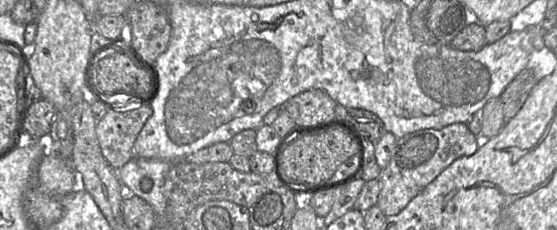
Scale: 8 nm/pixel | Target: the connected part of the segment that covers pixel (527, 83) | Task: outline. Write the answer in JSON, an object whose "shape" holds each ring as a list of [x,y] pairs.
{"shape":[[[523,69],[500,95],[506,121],[521,109],[538,80],[530,69]]]}

